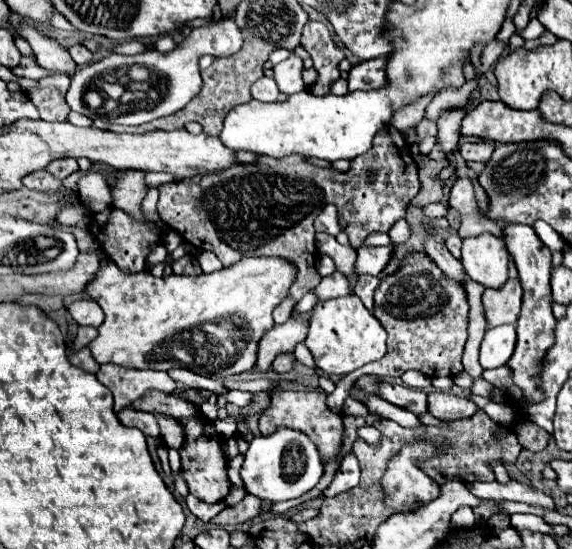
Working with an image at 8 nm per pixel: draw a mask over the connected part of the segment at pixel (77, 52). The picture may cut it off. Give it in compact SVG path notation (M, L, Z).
M73 45L73 47L69 47L69 53L71 53L71 57L73 57L73 61L75 61L77 65L87 65L87 63L93 61L93 53L91 53L89 49L85 49L83 45Z

